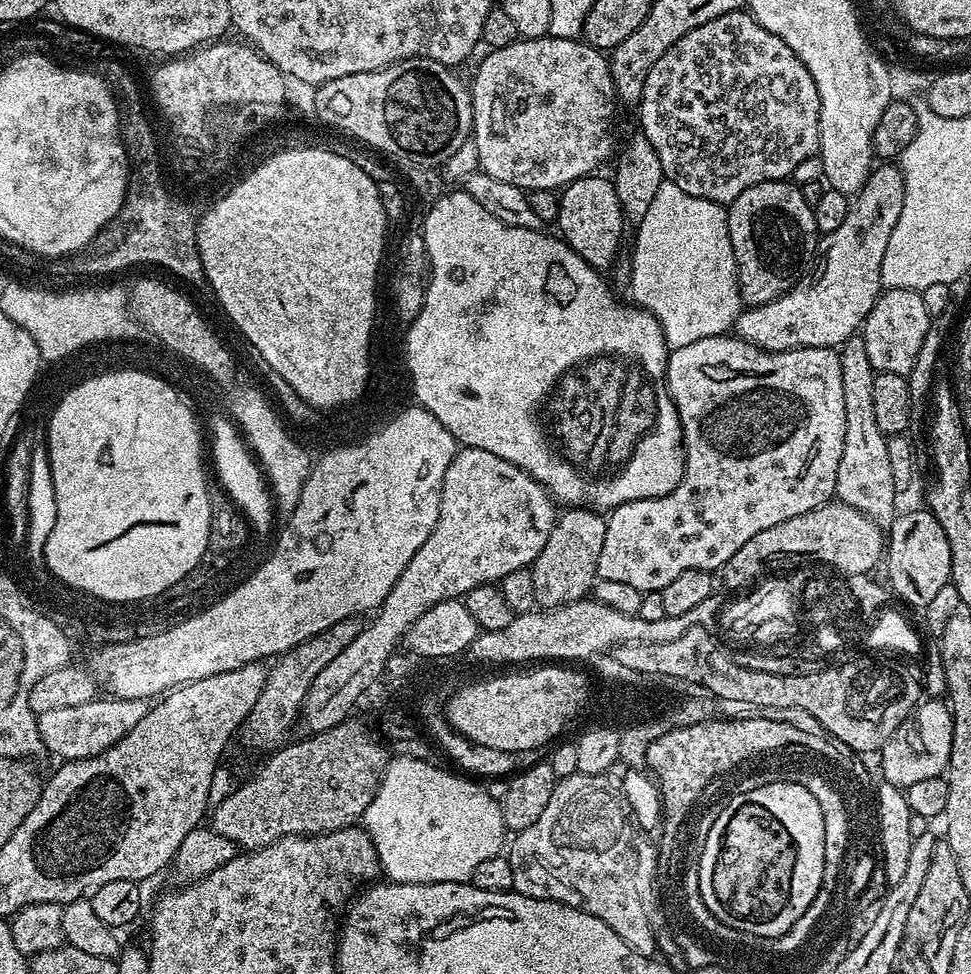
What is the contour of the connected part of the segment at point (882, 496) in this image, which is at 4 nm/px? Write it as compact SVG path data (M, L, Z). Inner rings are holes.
M857 334L839 349L842 362L842 398L846 401L846 442L842 442L842 459L838 461L838 482L835 499L854 506L866 514L881 530L891 526L898 515L894 473L890 470L888 437L878 430L874 419L874 378L877 372L870 366L863 335Z

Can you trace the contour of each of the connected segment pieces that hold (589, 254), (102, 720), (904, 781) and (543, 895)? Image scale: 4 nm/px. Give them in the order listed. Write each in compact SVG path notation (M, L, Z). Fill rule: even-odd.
M600 175L582 176L562 188L555 227L560 228L559 235L564 243L569 244L591 268L608 270L621 255L620 243L624 240L626 221L611 179Z
M97 698L82 706L69 706L59 710L46 710L39 713L36 725L45 749L49 753L61 756L61 761L85 760L91 756L103 756L105 750L114 746L142 718L150 707L147 700L118 700L115 698Z
M928 698L916 705L916 708L894 730L884 747L879 749L880 768L884 771L883 779L895 784L897 788L908 789L914 782L926 778L944 776L950 758L952 745L952 711L940 698Z
M619 771L602 774L576 772L573 776L563 777L554 794L550 794L546 810L542 810L542 814L538 814L537 820L530 822L526 830L511 837L506 855L510 870L514 870L512 888L515 891L539 900L557 900L559 904L594 914L594 918L602 918L602 922L606 922L606 926L610 926L610 930L614 930L614 934L618 934L618 938L622 938L622 942L629 944L635 952L653 955L657 944L648 932L648 916L644 916L644 900L640 900L640 894L644 893L644 876L648 876L648 872L640 867L644 852L632 848L626 804L623 775Z

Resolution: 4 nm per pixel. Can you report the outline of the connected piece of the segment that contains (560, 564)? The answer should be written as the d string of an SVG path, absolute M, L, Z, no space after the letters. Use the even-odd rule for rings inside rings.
M569 507L556 517L556 524L542 546L542 554L530 565L534 578L534 594L537 605L553 608L566 602L585 599L593 591L598 579L598 558L602 554L602 542L606 542L607 519L599 511L590 508Z

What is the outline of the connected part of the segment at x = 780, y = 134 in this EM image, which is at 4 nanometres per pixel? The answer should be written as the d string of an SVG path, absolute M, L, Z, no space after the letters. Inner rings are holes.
M747 10L722 14L690 30L690 34L678 38L678 42L674 42L670 50L666 50L666 54L658 58L658 62L654 62L654 70L646 74L638 111L640 111L639 131L650 142L650 146L654 146L654 151L658 154L658 162L662 162L664 179L694 198L706 198L715 204L725 206L733 204L738 194L742 194L742 190L750 190L750 186L758 186L762 182L788 180L794 166L798 166L798 162L803 162L805 158L817 155L820 151L820 99L818 86L814 86L814 78L810 78L810 70L802 66L794 50L790 50L790 46L786 46L782 38L770 34L770 30L763 28Z

